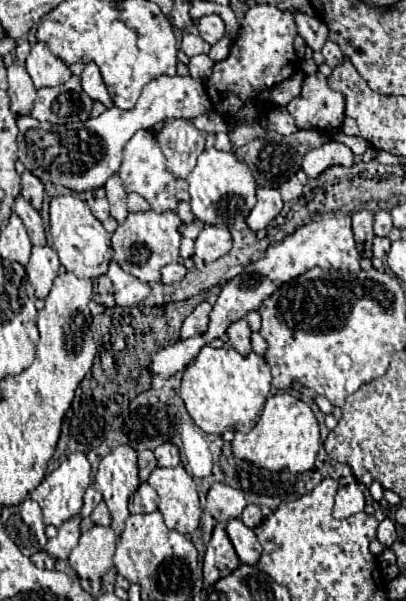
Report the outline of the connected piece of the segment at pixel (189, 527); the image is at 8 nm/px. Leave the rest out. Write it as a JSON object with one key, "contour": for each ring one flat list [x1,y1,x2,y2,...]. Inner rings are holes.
{"contour":[[182,465,166,469,156,467,148,483,156,489,160,503,158,509,164,515,164,523,178,533,192,533,200,521,200,501,192,477]]}

